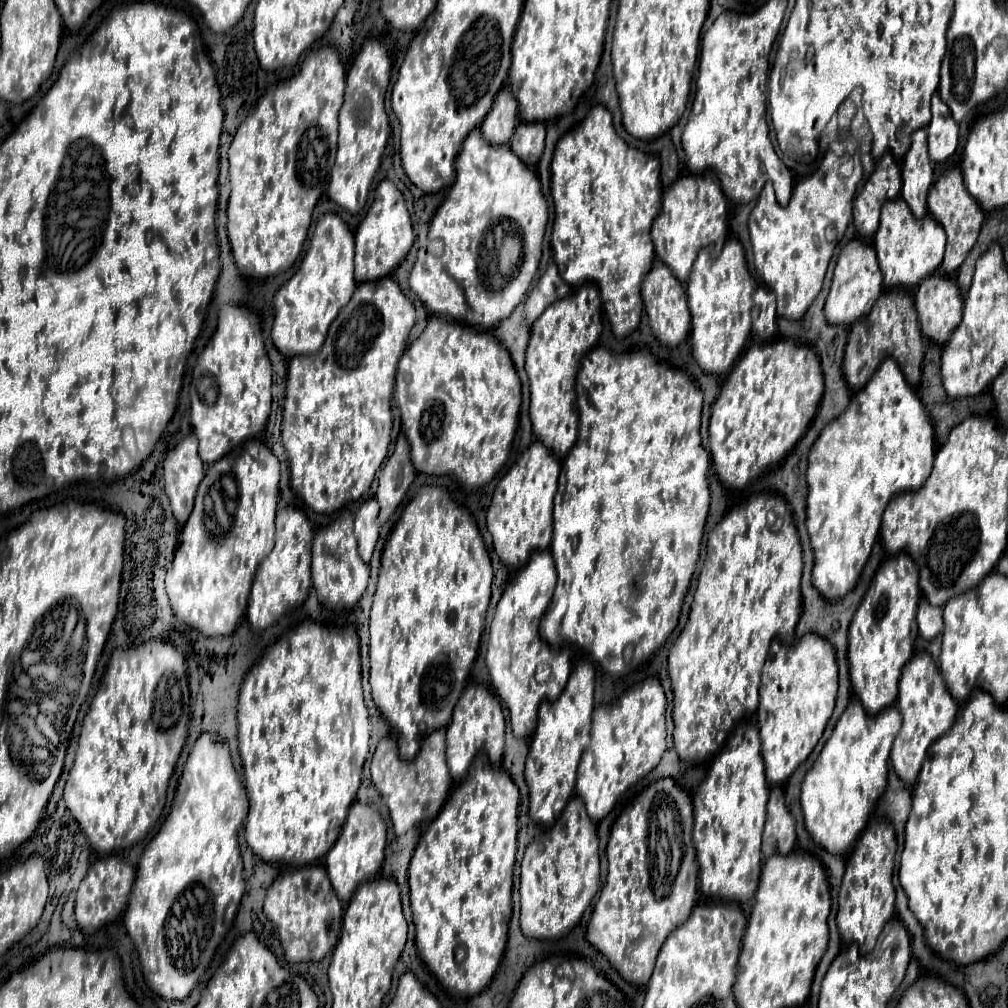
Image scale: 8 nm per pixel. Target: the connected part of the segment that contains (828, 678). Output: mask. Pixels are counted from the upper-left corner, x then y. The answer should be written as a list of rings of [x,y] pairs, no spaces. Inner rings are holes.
[[[807,634],[797,644],[784,645],[772,640],[761,676],[761,702],[757,726],[761,732],[761,754],[771,786],[783,786],[789,776],[807,760],[817,746],[833,714],[837,698],[837,662],[831,644]]]

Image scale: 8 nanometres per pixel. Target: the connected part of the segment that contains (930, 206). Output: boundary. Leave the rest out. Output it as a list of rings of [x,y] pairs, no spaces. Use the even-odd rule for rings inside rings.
[[[959,168],[947,170],[937,180],[937,184],[931,188],[931,194],[927,198],[927,210],[933,216],[933,220],[937,220],[943,226],[943,230],[947,234],[947,250],[945,250],[945,258],[943,258],[943,264],[941,264],[941,272],[955,274],[959,270],[959,266],[963,264],[963,258],[967,258],[967,254],[971,252],[971,246],[975,246],[979,230],[983,226],[983,220],[985,220],[985,212],[969,196]]]

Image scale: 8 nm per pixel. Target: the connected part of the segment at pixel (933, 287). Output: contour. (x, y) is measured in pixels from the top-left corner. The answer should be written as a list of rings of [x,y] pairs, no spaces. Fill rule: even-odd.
[[[943,274],[925,278],[917,288],[915,306],[923,334],[939,346],[947,344],[947,338],[951,338],[955,326],[961,322],[963,308],[963,298],[955,280]]]

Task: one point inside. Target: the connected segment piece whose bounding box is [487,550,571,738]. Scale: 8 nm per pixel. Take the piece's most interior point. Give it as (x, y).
(515, 649)

